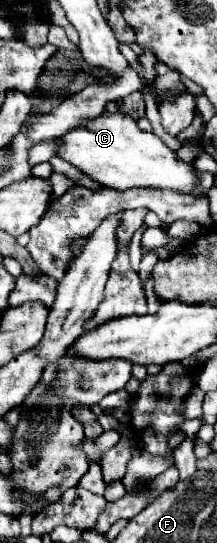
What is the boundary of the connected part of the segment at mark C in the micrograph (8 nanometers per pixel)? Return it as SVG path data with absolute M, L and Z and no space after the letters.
M103 112L97 118L85 120L71 132L57 138L55 154L107 188L127 190L135 186L149 186L201 194L201 190L195 188L197 176L193 166L181 162L177 154L163 144L161 138L151 132L141 132L135 120L121 112Z

